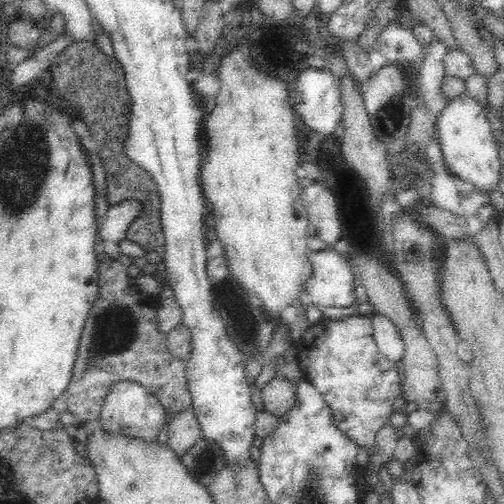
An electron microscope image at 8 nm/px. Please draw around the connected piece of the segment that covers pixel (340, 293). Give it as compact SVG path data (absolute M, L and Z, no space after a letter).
M330 248L309 250L307 256L312 264L312 275L304 289L306 300L321 310L352 307L357 300L355 289L358 285L349 262Z

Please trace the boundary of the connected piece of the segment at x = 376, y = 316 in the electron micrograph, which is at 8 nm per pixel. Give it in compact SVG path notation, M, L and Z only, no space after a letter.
M370 311L374 330L373 336L378 350L393 363L403 357L405 345L399 329L382 314Z

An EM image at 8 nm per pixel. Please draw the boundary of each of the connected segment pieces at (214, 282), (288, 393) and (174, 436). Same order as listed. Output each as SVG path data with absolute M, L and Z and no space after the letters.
M225 256L207 258L206 260L207 278L211 287L212 303L220 313L220 317L227 327L227 334L230 336L234 345L240 349L242 356L249 357L255 354L262 356L261 353L269 346L275 332L274 320L260 308L253 308L243 287L232 277L228 271L228 260Z
M275 376L265 386L259 395L267 412L280 417L286 415L296 401L297 389L293 381Z
M192 406L184 413L176 414L169 422L168 436L167 445L180 457L201 438L200 425Z

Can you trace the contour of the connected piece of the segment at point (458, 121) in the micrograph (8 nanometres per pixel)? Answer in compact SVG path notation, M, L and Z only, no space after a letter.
M467 92L462 93L448 102L434 127L446 168L484 194L488 190L497 190L502 165L486 110L482 109L480 103L472 99Z

